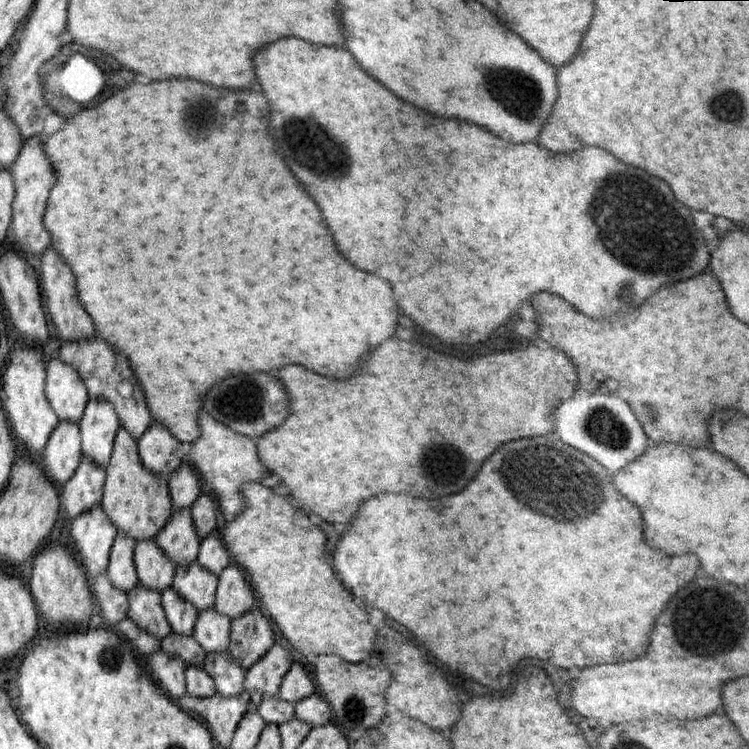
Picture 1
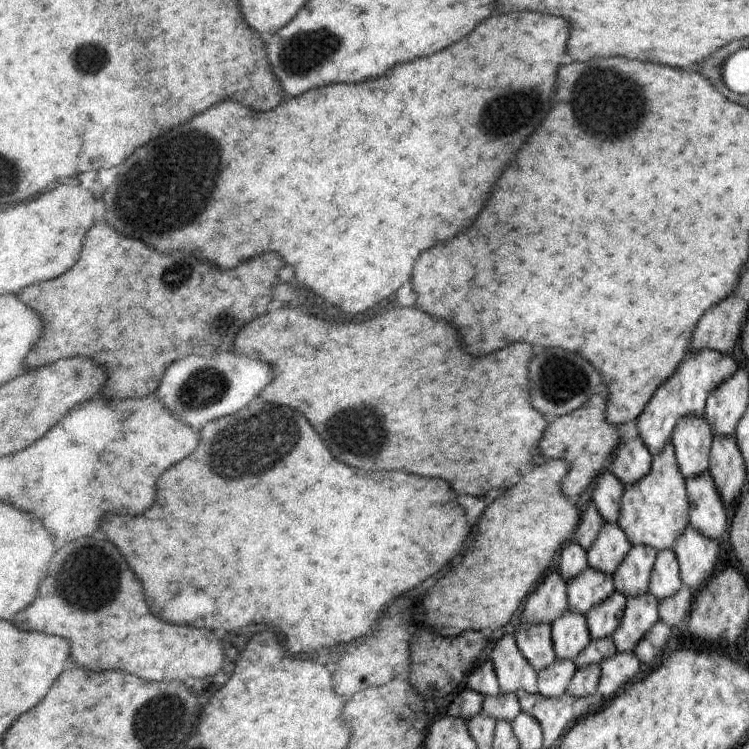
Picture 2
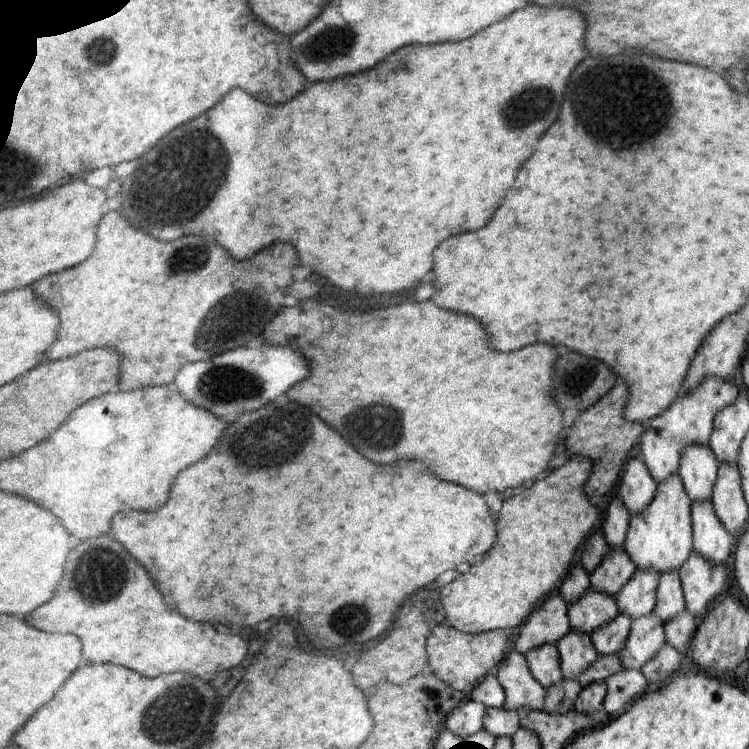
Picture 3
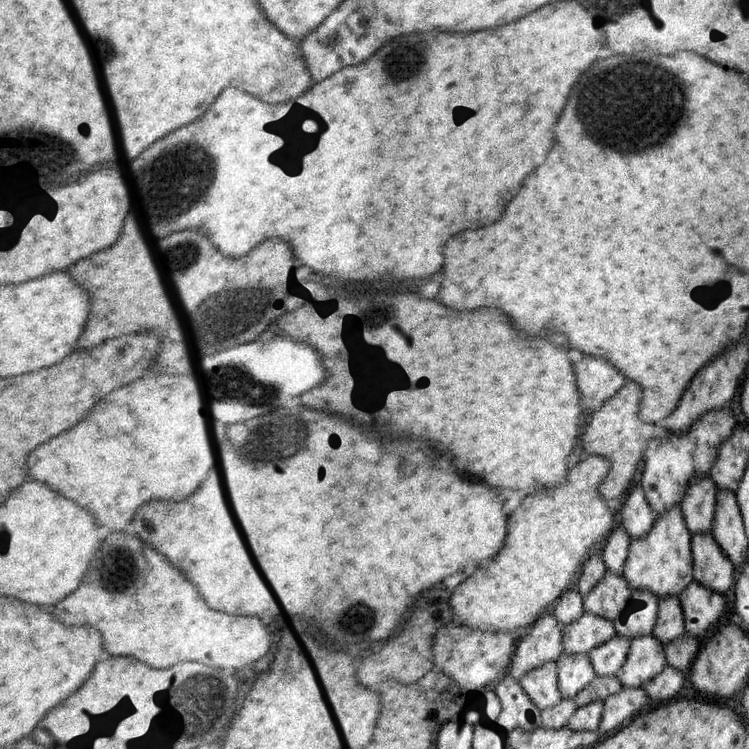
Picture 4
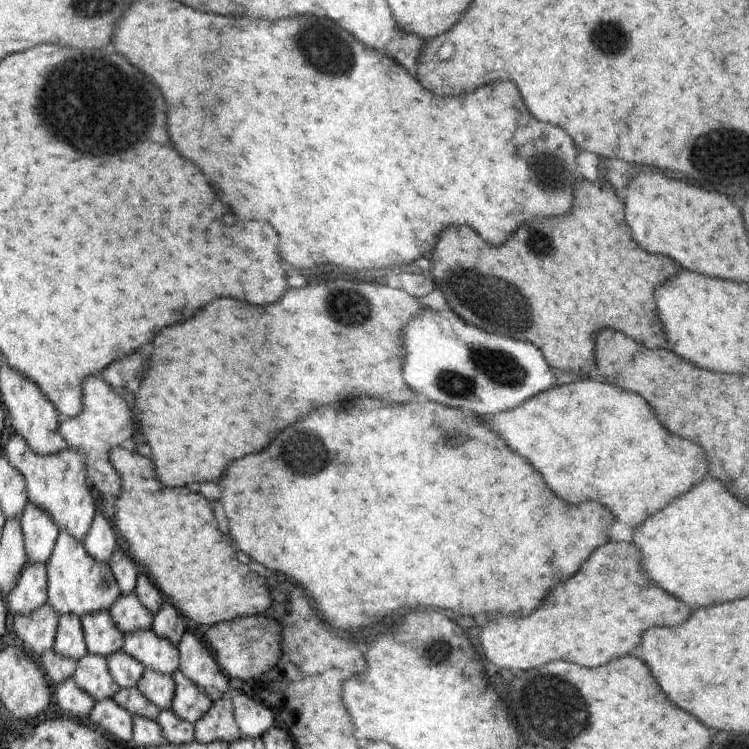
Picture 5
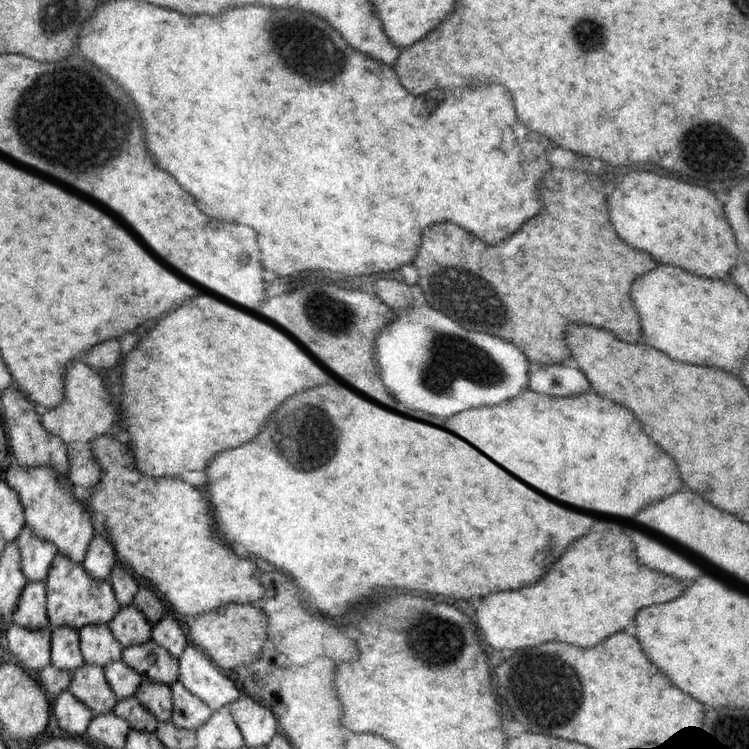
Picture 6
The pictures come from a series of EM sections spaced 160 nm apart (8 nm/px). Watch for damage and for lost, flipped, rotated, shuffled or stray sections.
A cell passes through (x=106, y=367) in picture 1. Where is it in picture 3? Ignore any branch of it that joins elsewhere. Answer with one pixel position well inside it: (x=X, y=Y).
(x=689, y=421)

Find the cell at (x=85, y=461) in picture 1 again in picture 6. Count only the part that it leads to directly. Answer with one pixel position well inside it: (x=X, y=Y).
(x=32, y=611)

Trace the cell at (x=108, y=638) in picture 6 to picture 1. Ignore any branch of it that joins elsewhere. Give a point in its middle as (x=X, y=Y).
(x=156, y=572)

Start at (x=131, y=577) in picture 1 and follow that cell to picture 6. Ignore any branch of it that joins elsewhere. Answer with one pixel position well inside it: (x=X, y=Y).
(x=67, y=653)

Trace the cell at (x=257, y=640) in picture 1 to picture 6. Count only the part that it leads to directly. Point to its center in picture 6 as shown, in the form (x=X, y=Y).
(x=190, y=712)

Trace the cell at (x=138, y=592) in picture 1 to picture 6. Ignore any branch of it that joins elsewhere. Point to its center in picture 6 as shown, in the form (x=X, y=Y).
(x=88, y=683)

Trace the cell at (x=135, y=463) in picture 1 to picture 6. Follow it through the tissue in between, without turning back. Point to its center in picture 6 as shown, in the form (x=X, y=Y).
(x=75, y=600)

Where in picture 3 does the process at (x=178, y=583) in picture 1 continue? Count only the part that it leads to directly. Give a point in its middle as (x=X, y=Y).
(x=592, y=609)

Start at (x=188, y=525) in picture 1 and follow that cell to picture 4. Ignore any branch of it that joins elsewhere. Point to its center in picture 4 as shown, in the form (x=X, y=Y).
(x=606, y=600)

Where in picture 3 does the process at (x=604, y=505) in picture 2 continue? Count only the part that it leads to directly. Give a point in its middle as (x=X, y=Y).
(x=614, y=521)

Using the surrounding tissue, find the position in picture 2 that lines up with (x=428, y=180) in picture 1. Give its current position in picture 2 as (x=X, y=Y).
(x=370, y=153)

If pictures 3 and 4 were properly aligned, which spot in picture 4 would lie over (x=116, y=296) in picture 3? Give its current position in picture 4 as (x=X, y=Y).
(x=137, y=287)

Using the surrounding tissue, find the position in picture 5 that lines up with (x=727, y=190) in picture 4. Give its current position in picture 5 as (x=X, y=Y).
(x=17, y=188)

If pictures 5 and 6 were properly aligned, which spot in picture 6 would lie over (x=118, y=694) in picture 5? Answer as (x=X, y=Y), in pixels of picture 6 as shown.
(x=121, y=689)

